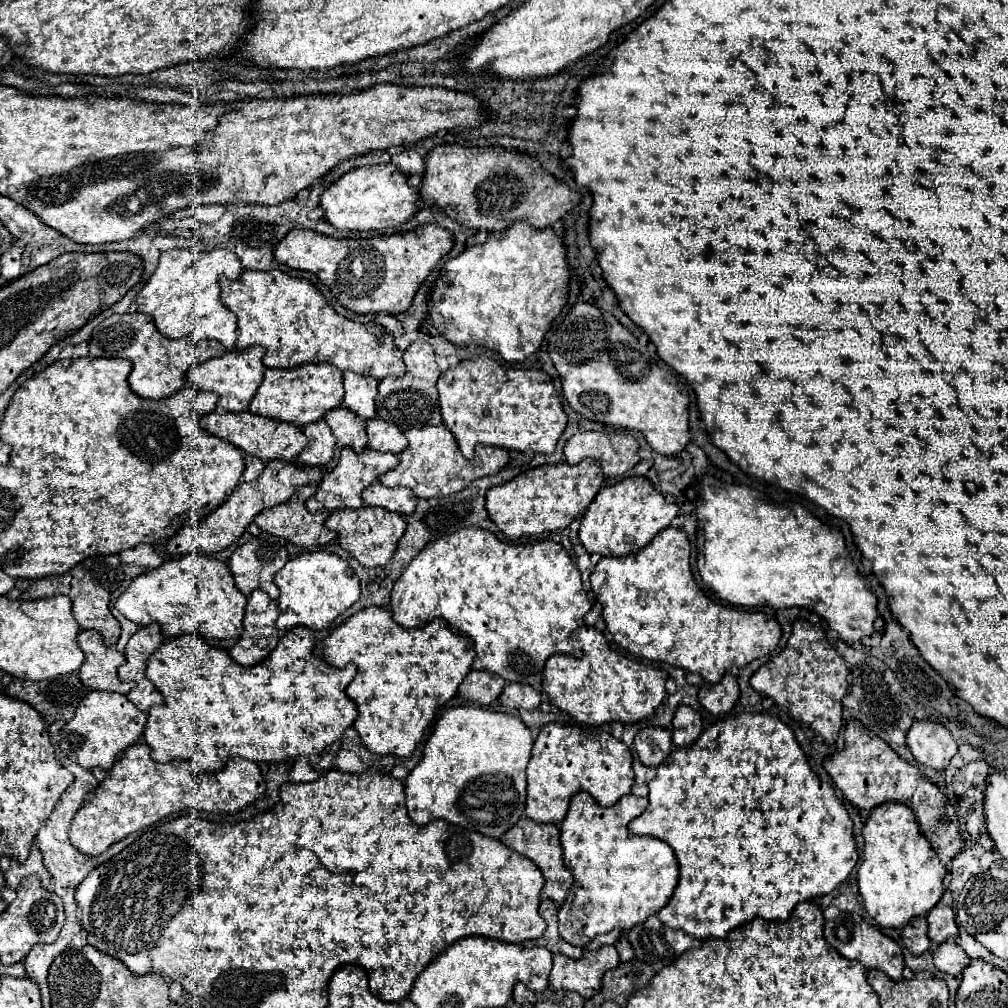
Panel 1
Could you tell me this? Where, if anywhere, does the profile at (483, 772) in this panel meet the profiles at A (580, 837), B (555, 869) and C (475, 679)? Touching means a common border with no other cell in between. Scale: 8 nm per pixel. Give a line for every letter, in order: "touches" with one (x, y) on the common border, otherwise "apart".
A: apart
B: touches (511, 826)
C: touches (477, 704)

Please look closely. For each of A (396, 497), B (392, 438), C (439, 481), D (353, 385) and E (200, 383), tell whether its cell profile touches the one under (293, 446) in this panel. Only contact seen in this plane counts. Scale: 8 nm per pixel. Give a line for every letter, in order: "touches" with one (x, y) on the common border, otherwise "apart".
A: apart
B: apart
C: apart
D: apart
E: touches (231, 412)

